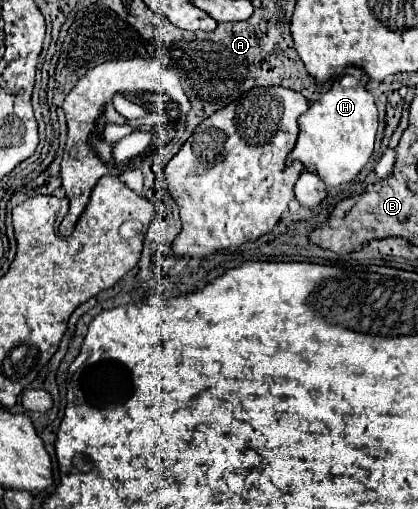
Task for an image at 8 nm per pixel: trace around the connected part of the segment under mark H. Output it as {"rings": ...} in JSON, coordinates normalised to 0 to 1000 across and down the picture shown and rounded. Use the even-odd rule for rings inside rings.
{"rings":[[[823,145],[789,169],[780,185],[766,189],[766,196],[742,204],[737,220],[713,232],[713,248],[718,263],[708,287],[689,303],[684,318],[694,322],[703,314],[718,314],[727,322],[732,334],[718,342],[703,377],[718,405],[751,409],[780,389],[780,361],[813,365],[842,358],[885,314],[904,255],[904,216],[895,204],[895,189],[866,169],[852,149]],[[751,338],[766,346],[756,346]]]}

